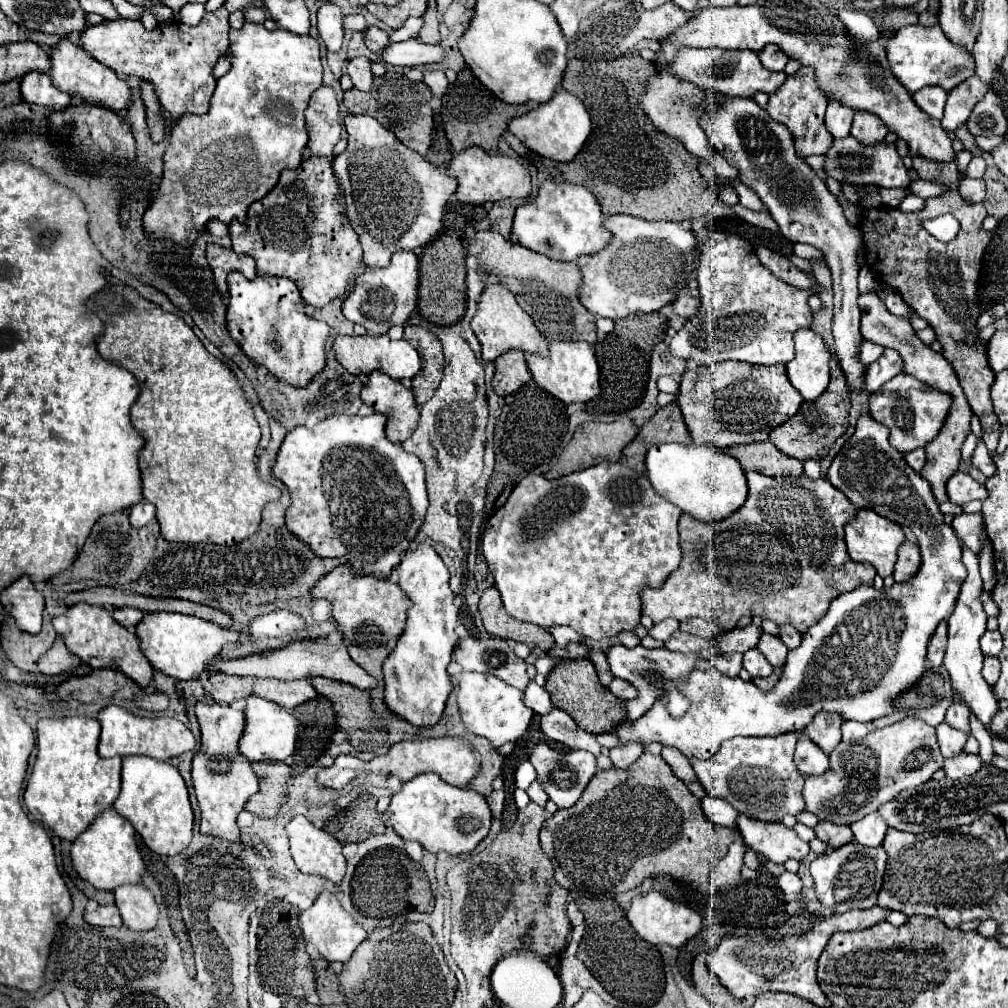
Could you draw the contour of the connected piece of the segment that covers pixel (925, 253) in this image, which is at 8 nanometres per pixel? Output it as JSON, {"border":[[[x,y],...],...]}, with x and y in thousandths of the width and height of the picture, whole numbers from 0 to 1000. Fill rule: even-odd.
{"border":[[[944,187],[942,190],[938,190],[931,196],[921,196],[919,206],[915,210],[899,212],[899,210],[893,210],[891,206],[883,206],[883,204],[871,204],[871,206],[865,206],[865,208],[863,206],[855,208],[853,230],[855,230],[857,242],[859,242],[859,262],[871,272],[871,276],[877,282],[891,288],[895,292],[895,296],[901,300],[901,304],[905,304],[905,308],[913,315],[917,315],[925,323],[925,327],[929,329],[931,339],[935,341],[937,353],[944,359],[944,363],[946,363],[946,367],[952,375],[952,381],[956,383],[956,389],[960,393],[964,409],[972,415],[974,429],[976,429],[974,437],[976,437],[980,448],[986,450],[986,446],[990,442],[990,435],[992,435],[992,419],[990,419],[990,413],[984,405],[982,383],[984,383],[988,373],[986,373],[984,365],[980,363],[978,339],[974,339],[970,335],[970,325],[968,325],[968,319],[970,319],[972,312],[976,310],[976,306],[972,302],[972,296],[970,296],[970,278],[972,278],[972,272],[974,272],[974,254],[976,254],[978,244],[984,238],[984,230],[974,226],[976,216],[978,216],[978,206],[976,206],[974,200],[960,202],[952,194],[952,190],[948,187]],[[935,212],[944,212],[952,220],[952,230],[942,240],[933,240],[915,226],[917,218],[935,214]]]}

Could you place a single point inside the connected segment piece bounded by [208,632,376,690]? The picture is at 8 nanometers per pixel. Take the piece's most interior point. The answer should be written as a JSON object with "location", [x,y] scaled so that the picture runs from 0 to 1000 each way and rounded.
{"location":[323,651]}

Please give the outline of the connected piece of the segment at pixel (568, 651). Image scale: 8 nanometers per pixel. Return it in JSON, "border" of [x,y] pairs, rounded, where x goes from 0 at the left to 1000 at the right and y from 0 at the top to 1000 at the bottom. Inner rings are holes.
{"border":[[[565,637],[562,643],[548,641],[546,647],[548,647],[550,651],[554,651],[554,653],[579,653],[585,645],[583,645],[581,639],[569,639],[569,637]]]}

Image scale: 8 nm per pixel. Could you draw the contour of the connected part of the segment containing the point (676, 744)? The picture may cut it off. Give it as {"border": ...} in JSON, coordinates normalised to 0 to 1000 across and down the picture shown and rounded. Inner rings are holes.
{"border":[[[857,411],[849,421],[849,429],[845,431],[843,438],[839,438],[827,452],[821,464],[821,476],[851,504],[863,504],[881,516],[901,516],[899,520],[909,530],[915,550],[915,562],[909,573],[903,573],[897,579],[887,579],[885,583],[869,585],[867,581],[853,581],[841,589],[833,589],[823,599],[821,609],[796,629],[794,641],[782,647],[776,671],[764,685],[754,685],[746,675],[738,677],[734,671],[724,673],[712,669],[710,665],[687,665],[683,673],[671,677],[673,687],[685,696],[683,708],[669,714],[669,710],[663,706],[663,694],[653,692],[643,708],[631,716],[619,714],[609,720],[607,728],[615,732],[615,738],[633,736],[643,742],[645,736],[651,736],[655,740],[673,742],[679,750],[702,754],[706,748],[710,748],[718,734],[728,730],[772,730],[780,726],[796,726],[806,716],[808,708],[815,704],[829,706],[837,714],[849,716],[865,716],[889,706],[887,694],[903,687],[919,667],[919,641],[929,621],[938,615],[940,609],[944,609],[944,601],[948,597],[948,589],[952,589],[952,577],[956,577],[958,565],[952,556],[952,536],[948,534],[946,524],[937,520],[923,480],[897,458],[897,452],[887,442],[883,442],[881,431],[883,427],[879,423],[869,419],[863,411]]]}

